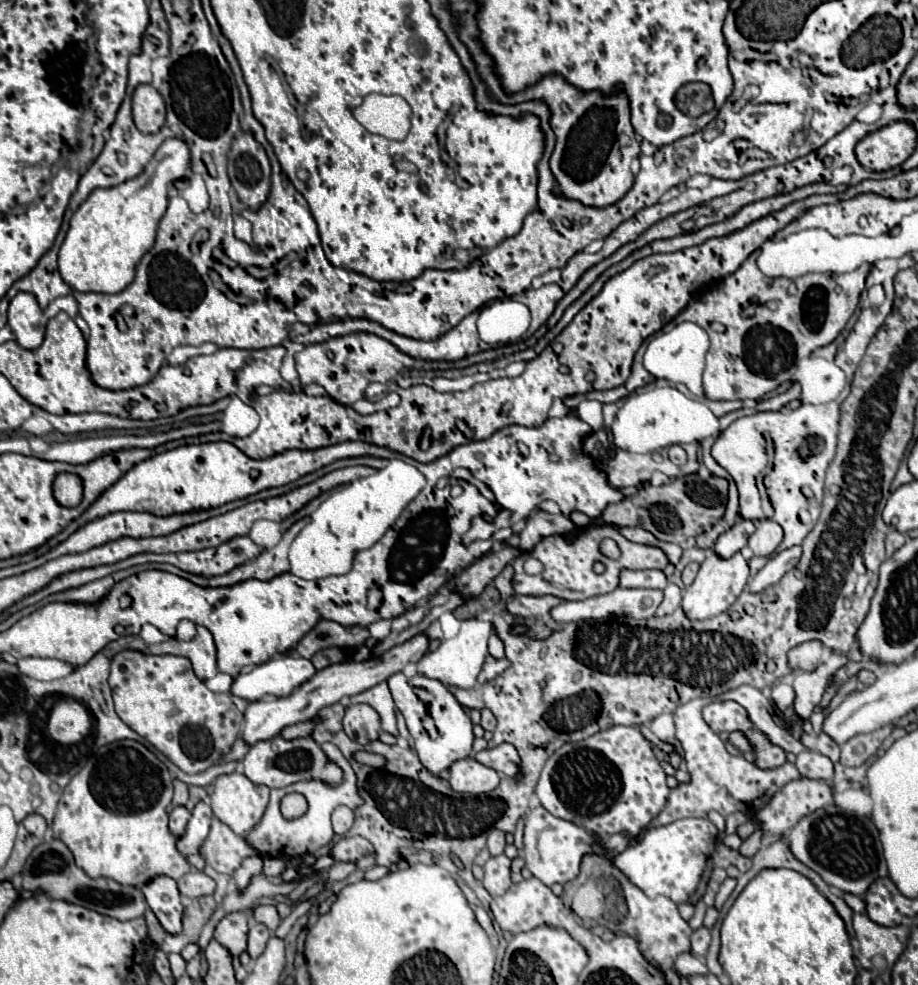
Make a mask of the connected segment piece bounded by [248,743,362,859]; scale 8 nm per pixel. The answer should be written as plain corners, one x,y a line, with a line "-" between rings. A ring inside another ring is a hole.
322,743
320,749
324,751
326,759
334,765
338,765
344,773
344,779
340,785
332,787
324,781
318,781
318,779
308,779
308,781
298,781
298,783
292,783
284,789
272,789
272,795
270,795
270,805
262,817
262,821
250,831
248,835
248,843
252,847
256,847
262,855
270,855
270,857
284,857
284,859
290,859
290,857
296,857
296,855
304,855
304,853
314,853
316,849
328,845
334,837
334,831
332,831
332,825
330,825
330,813
334,811
334,807
338,805
346,805
350,809
358,807
358,803
362,803
362,799
358,799
358,789
356,789
356,775
350,767
350,763
344,759
344,755
338,751
338,747
334,747
332,743
-
288,793
300,793
306,797
308,801
308,809
302,817
298,819
286,819
282,813
280,813
280,801
284,795

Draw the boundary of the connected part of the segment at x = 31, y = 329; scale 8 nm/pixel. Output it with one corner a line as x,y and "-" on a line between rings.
18,293
8,307
8,325
16,335
16,343
24,349
34,349
46,333
46,315
30,293

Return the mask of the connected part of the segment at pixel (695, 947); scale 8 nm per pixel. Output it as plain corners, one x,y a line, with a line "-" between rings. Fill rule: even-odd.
700,927
698,931
692,933
690,941
692,941
692,949
690,949
690,953
702,959
702,957
706,955
706,951
708,951
708,945
710,945
710,931
708,931
706,927

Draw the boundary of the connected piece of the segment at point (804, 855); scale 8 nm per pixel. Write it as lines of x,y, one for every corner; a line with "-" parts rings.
826,805
802,817
798,825
786,833
784,839
788,839
794,855
802,863
818,871
828,885
844,893
864,895
876,879
888,877
888,867
882,855
878,829
874,827
870,817
858,817
854,813
838,809
836,805

